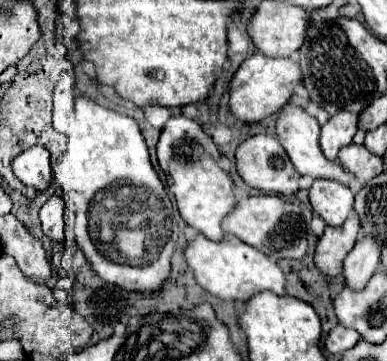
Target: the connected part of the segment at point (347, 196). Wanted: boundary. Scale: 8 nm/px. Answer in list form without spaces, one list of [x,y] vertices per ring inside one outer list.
[[[316,179],[310,187],[312,209],[332,227],[342,225],[354,205],[354,193],[334,179]]]

